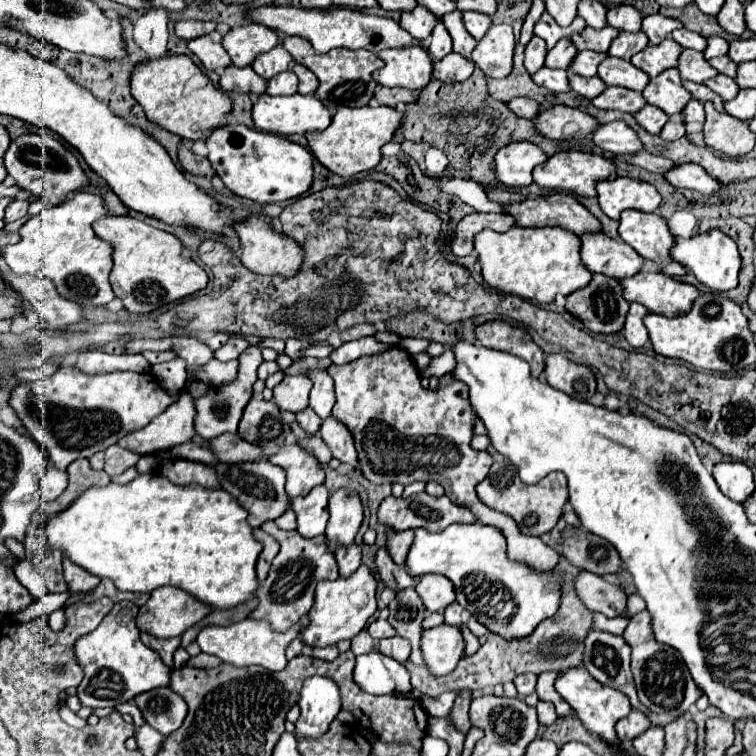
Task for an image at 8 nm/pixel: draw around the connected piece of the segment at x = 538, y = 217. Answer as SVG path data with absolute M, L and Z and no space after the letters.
M550 193L546 197L508 203L502 205L502 211L512 215L518 227L558 225L576 235L600 231L598 219L568 193Z

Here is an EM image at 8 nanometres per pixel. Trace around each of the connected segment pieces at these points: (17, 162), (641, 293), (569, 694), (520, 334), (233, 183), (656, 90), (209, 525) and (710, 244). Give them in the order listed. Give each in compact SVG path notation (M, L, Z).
M26 133L14 139L4 153L4 165L8 175L16 179L16 185L30 191L36 197L46 197L50 205L58 205L66 199L68 193L78 191L88 185L78 159L52 135L46 133Z
M640 269L634 277L620 279L626 301L644 305L650 313L678 317L690 311L694 299L700 295L696 287L680 283L660 271Z
M572 667L572 669L560 671L558 679L556 679L556 691L572 707L572 711L582 721L582 725L586 727L588 733L596 735L600 741L604 741L604 743L608 743L612 747L620 747L620 739L616 737L614 725L616 725L618 719L622 719L622 717L626 717L630 713L630 701L628 701L628 697L624 693L598 683L588 673L586 667Z
M488 321L476 327L476 339L490 349L512 353L524 359L530 365L532 377L538 377L544 371L544 353L532 341L528 331L520 327L512 327L506 321Z
M226 125L206 137L206 147L216 175L234 195L268 205L296 199L312 187L314 167L310 151L282 135L248 129L244 125Z
M666 69L660 77L650 79L642 91L642 97L646 103L660 107L670 117L680 113L692 99L692 95L682 87L682 79L676 69Z
M148 473L138 475L126 485L110 483L84 491L66 511L50 519L46 533L52 549L62 549L68 559L92 575L112 579L120 591L150 593L172 583L172 587L188 591L214 609L228 609L252 599L258 589L254 567L262 543L254 539L246 517L248 511L222 489L176 485L158 473Z
M714 229L714 231L708 231L708 233L700 233L692 239L682 239L678 237L676 239L676 245L672 247L670 255L682 263L686 269L690 269L696 279L712 289L712 291L730 291L738 285L738 271L740 271L740 255L738 255L738 247L736 243L724 235L722 231Z

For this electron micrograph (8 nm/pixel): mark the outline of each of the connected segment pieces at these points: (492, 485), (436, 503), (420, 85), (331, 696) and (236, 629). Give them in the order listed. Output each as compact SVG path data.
M510 461L494 463L488 477L476 485L476 493L484 501L484 505L510 515L518 523L518 527L524 535L536 535L536 537L548 533L558 523L558 519L562 515L562 507L568 501L568 489L566 489L564 475L550 473L540 483L526 485L520 481L518 471Z
M418 493L418 495L412 495L408 499L404 497L394 497L394 495L388 495L380 509L378 509L378 519L386 525L390 525L394 531L406 531L406 529L428 529L430 533L440 533L444 531L448 525L452 523L476 523L478 519L472 515L472 511L460 507L460 505L454 505L446 495L442 497L432 497L428 493Z
M422 45L384 49L378 57L384 61L384 67L374 73L374 79L384 87L424 89L432 79L434 63Z
M308 677L304 681L304 687L300 691L298 699L300 707L300 717L296 721L296 737L320 737L328 731L332 719L340 713L342 709L342 699L340 699L340 689L330 677Z
M308 613L302 615L298 619L298 623L294 623L288 631L278 633L272 631L272 627L268 627L268 623L264 621L256 621L256 619L244 619L240 623L232 623L228 627L204 627L196 639L196 643L200 645L200 649L208 655L216 655L220 661L236 665L236 667L248 667L248 665L260 665L268 671L282 671L288 663L286 659L286 647L290 645L292 639L296 639L300 635L300 631L304 627L308 627Z

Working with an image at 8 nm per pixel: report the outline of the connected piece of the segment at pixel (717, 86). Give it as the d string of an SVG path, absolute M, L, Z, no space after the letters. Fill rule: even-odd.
M716 75L712 79L706 79L704 85L710 87L714 93L718 93L724 101L734 99L738 95L738 91L740 91L738 85L736 85L736 81L730 79L730 77L726 77L726 75Z

